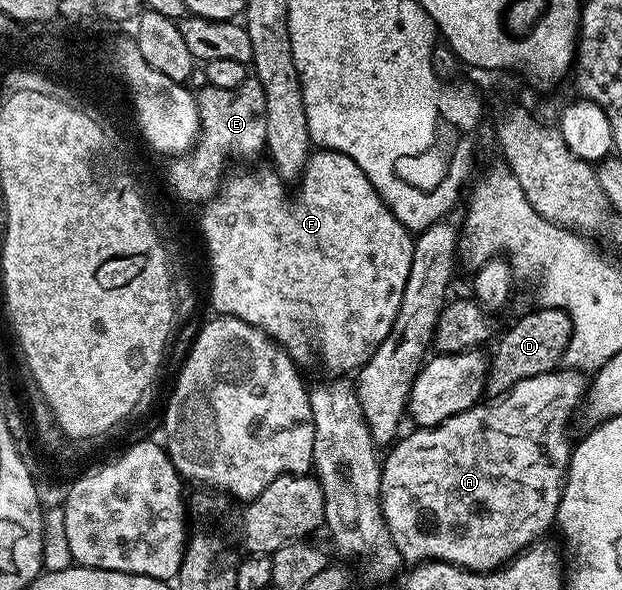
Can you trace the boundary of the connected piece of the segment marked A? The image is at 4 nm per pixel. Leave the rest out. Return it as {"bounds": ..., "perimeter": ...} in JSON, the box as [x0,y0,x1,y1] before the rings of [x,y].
{"bounds":[380,367,586,573],"perimeter":[[[567,367],[557,368],[550,373],[534,375],[530,379],[522,379],[509,393],[499,399],[489,400],[489,405],[477,403],[472,409],[462,411],[440,425],[429,429],[413,428],[409,437],[401,436],[387,450],[380,470],[380,510],[384,516],[386,527],[394,539],[394,547],[398,547],[401,558],[408,563],[423,563],[425,561],[445,561],[463,569],[472,569],[476,573],[491,573],[501,565],[507,565],[512,558],[517,557],[523,549],[541,540],[544,533],[556,524],[556,512],[564,483],[568,475],[568,460],[572,458],[573,442],[568,442],[568,428],[572,425],[572,416],[578,413],[586,397],[585,374]]]}

